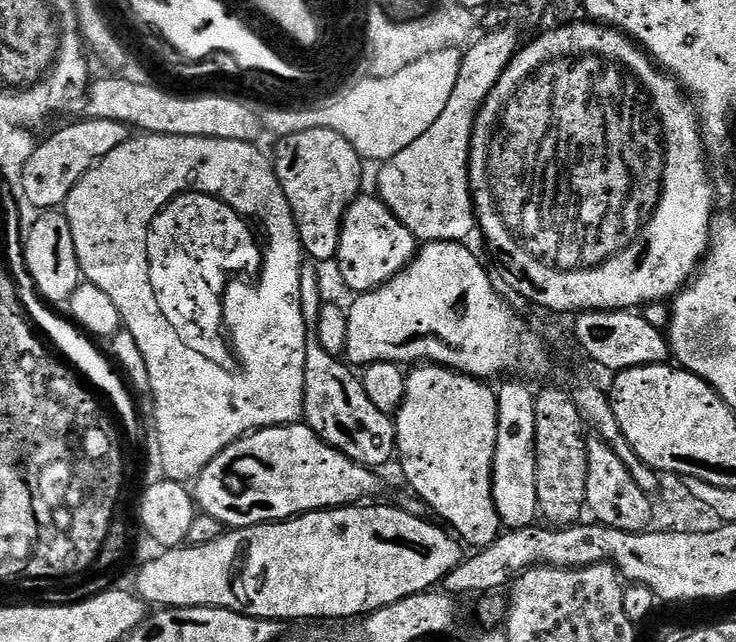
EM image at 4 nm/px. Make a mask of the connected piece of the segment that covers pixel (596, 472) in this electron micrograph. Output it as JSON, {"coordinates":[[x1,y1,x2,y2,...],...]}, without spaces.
{"coordinates":[[597,438,587,441,587,477,585,502,587,511,597,523,610,526,612,529,626,530,627,533,647,531,652,525,653,499,643,492,633,475,626,470,626,465,610,450,606,442]]}

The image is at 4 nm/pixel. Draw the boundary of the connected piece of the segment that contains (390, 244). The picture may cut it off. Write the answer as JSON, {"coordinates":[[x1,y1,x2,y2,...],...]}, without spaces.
{"coordinates":[[361,194,350,205,348,213,344,215,340,245,336,251,334,264,335,267,340,267,340,276,344,279,345,286,352,291,352,294,372,292,375,288,380,288,386,282,390,282,390,278,397,276,415,258,417,251,417,233,406,230,406,226,402,226,402,222,398,222,396,215,385,206,379,195,367,196,367,194]]}

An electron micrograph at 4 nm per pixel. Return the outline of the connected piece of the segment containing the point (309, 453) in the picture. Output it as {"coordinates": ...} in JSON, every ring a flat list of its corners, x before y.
{"coordinates":[[304,422,283,424,277,428,260,428,236,440,194,481,194,499,200,512,218,518,225,529,249,528,259,524,279,524,307,512,323,512,325,508,346,508,371,501,380,492,380,480,371,468,365,468,332,448]]}

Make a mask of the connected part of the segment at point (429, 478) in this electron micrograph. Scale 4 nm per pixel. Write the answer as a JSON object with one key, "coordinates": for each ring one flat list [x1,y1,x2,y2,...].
{"coordinates":[[427,362,413,367,407,378,406,398,394,414,395,455,400,468,409,486,441,516,440,520,467,547,482,550,502,531,492,497,492,463,498,442,497,393,491,383]]}

